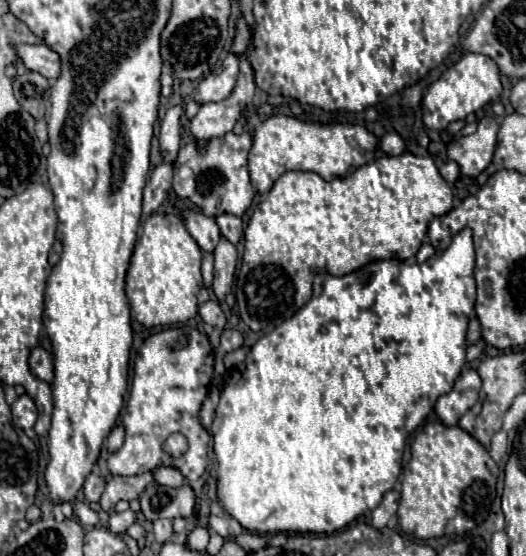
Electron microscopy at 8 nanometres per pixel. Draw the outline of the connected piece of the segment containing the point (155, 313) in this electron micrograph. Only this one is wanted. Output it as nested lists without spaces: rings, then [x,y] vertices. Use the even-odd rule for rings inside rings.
[[[155,212],[139,236],[125,278],[125,292],[135,318],[145,326],[183,324],[197,314],[197,294],[201,288],[201,248],[195,244],[185,224],[175,212]]]

